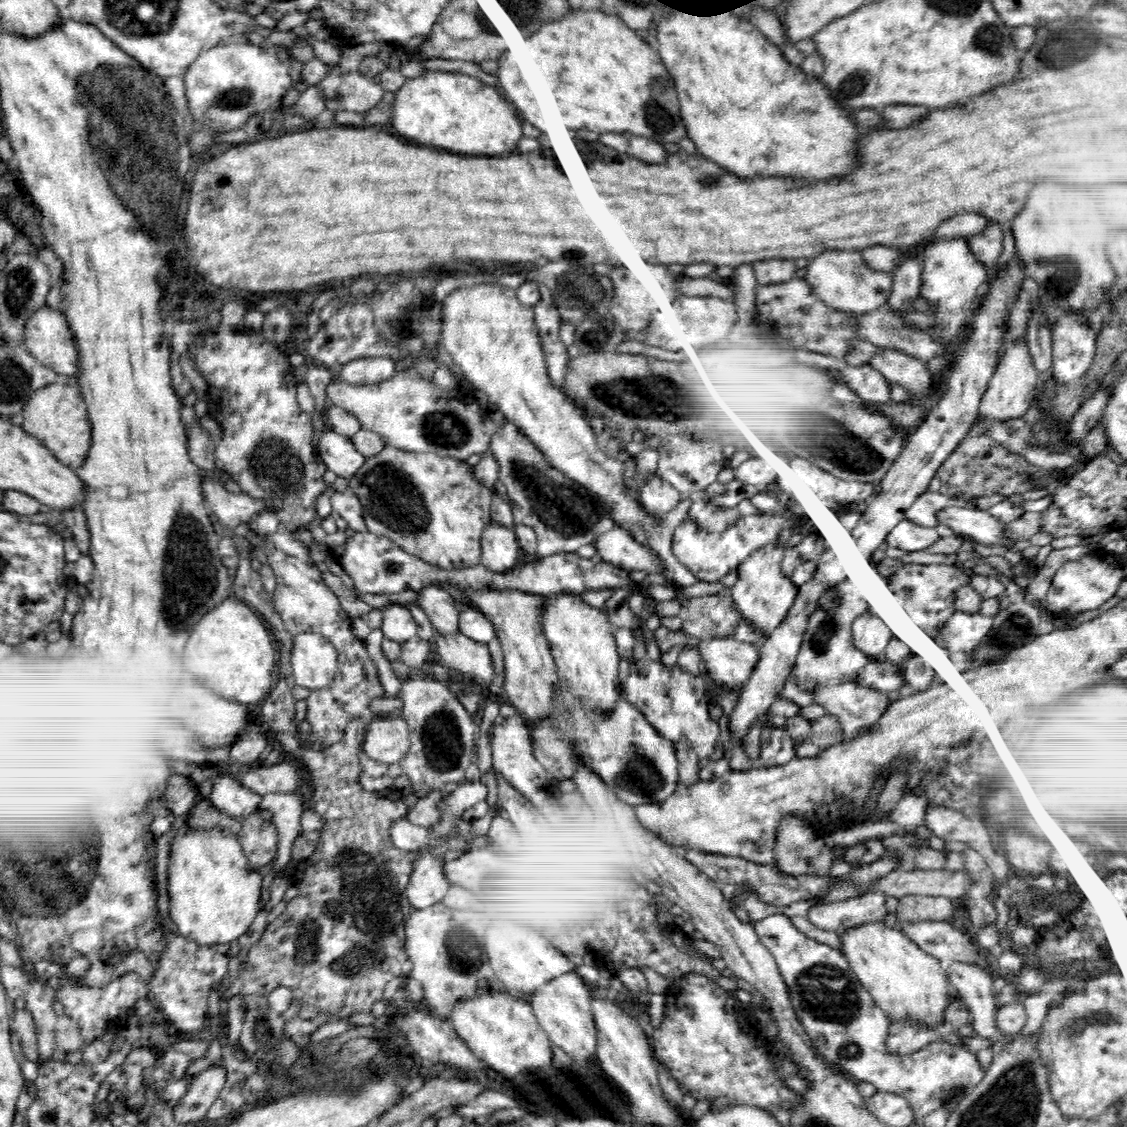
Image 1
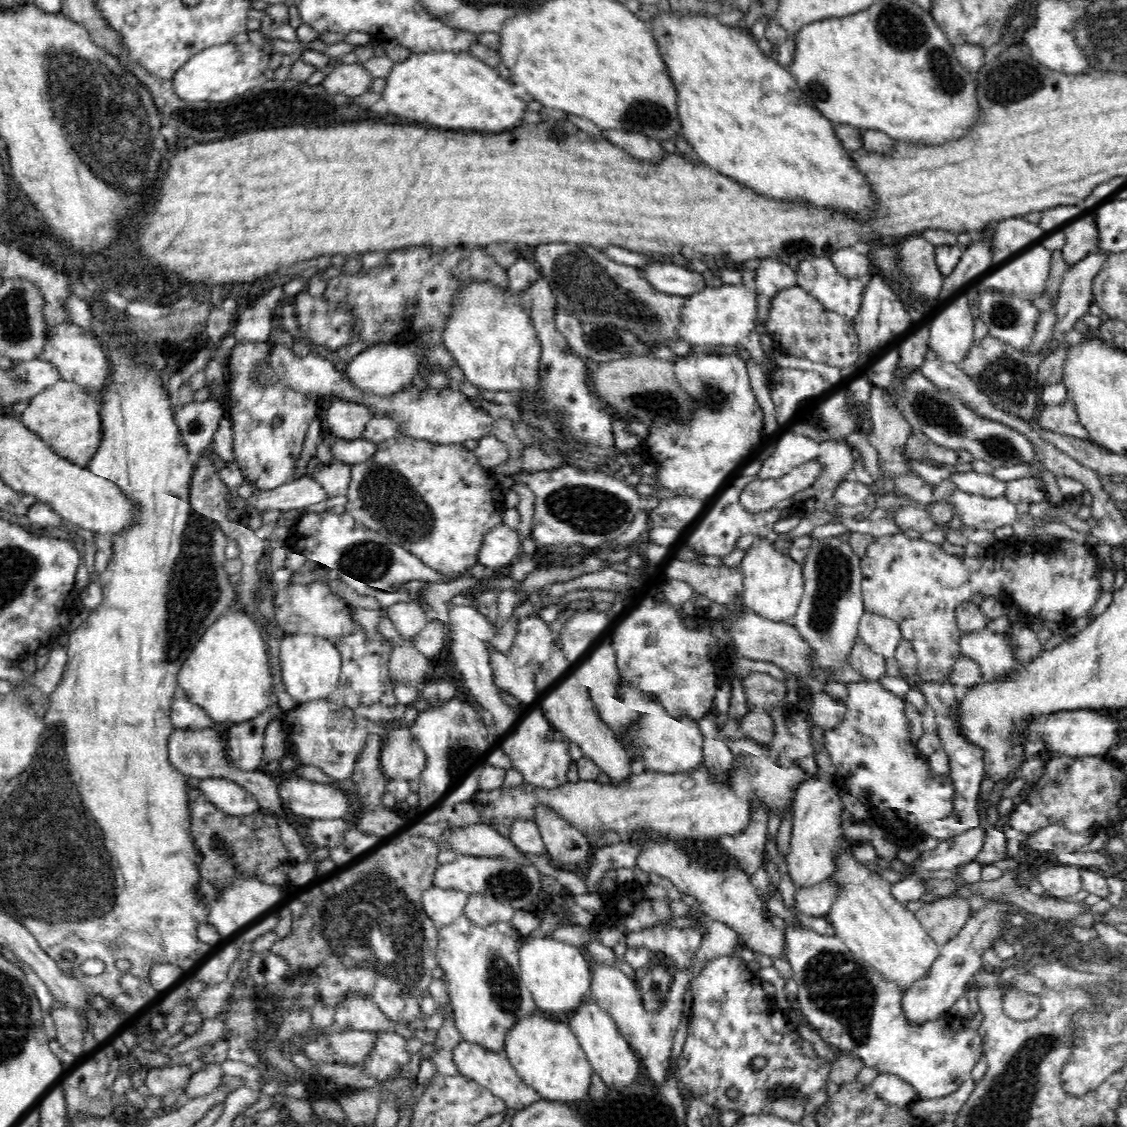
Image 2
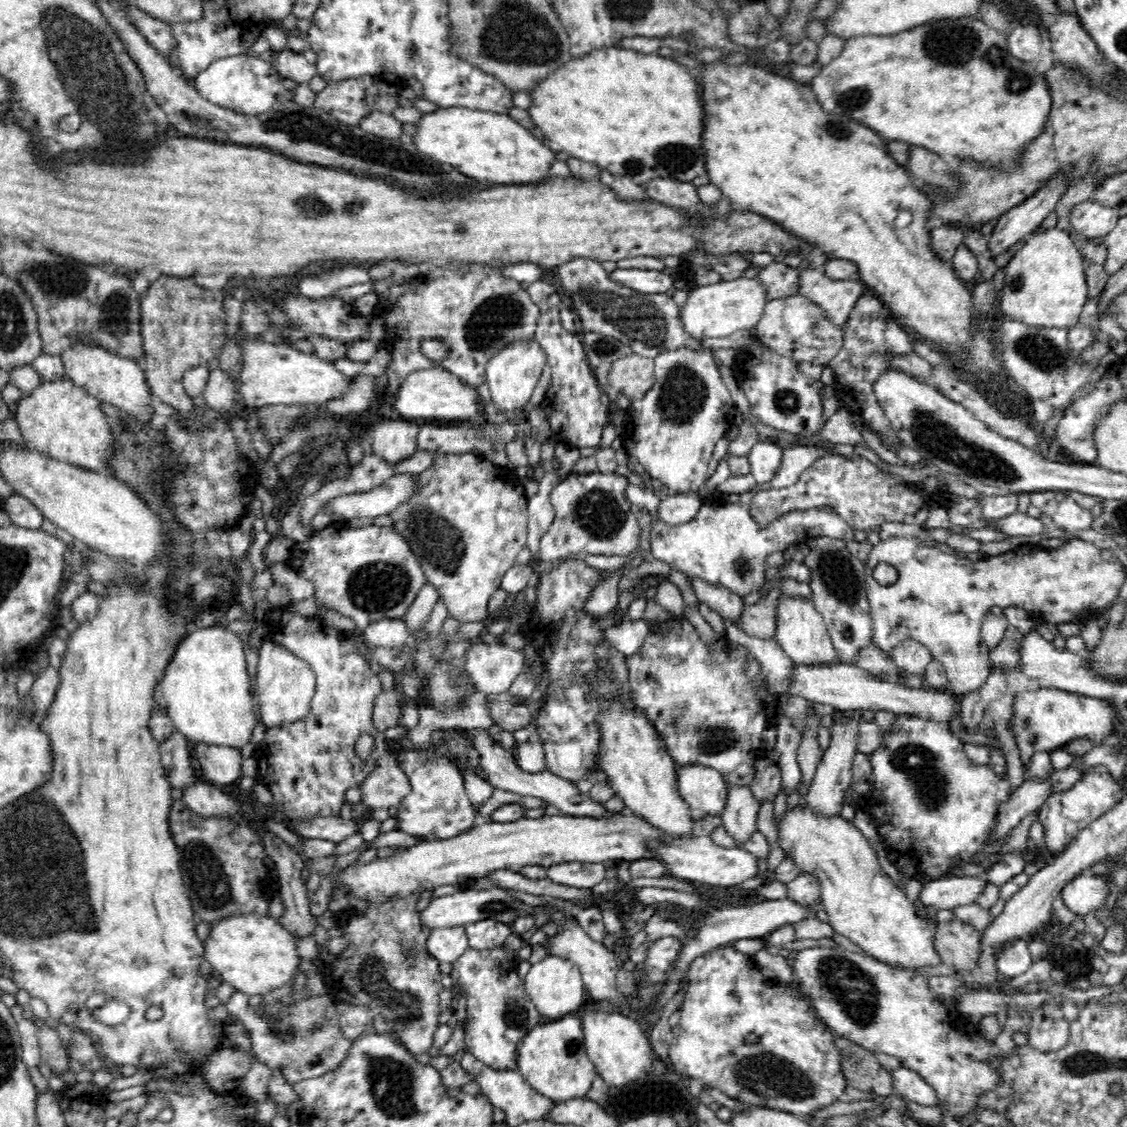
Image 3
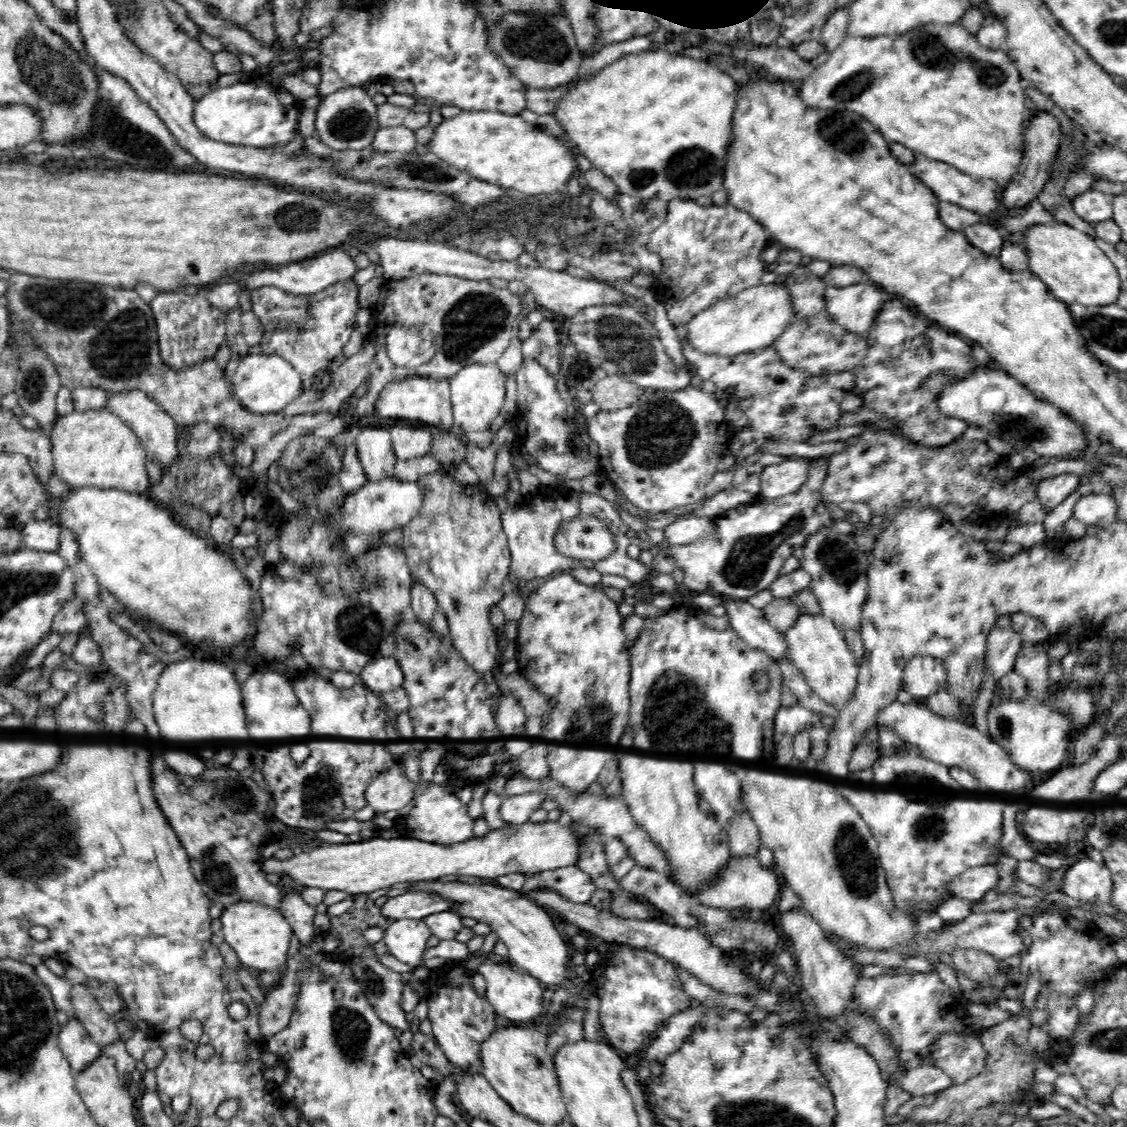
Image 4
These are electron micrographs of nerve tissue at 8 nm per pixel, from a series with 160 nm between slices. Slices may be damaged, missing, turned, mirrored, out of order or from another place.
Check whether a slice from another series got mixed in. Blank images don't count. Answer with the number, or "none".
none

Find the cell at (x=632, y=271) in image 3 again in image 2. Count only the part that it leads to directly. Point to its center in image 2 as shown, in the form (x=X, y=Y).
(x=674, y=280)

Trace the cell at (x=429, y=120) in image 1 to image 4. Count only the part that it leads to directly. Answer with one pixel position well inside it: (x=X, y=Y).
(x=498, y=147)

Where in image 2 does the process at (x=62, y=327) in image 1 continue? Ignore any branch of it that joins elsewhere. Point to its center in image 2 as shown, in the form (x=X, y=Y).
(x=80, y=357)

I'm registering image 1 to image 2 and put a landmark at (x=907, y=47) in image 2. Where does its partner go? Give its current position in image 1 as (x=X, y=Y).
(x=963, y=26)

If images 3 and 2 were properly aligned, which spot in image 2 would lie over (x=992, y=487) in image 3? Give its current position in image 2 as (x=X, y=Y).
(x=989, y=472)

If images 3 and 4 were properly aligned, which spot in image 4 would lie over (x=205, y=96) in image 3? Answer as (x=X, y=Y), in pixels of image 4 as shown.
(x=196, y=125)

